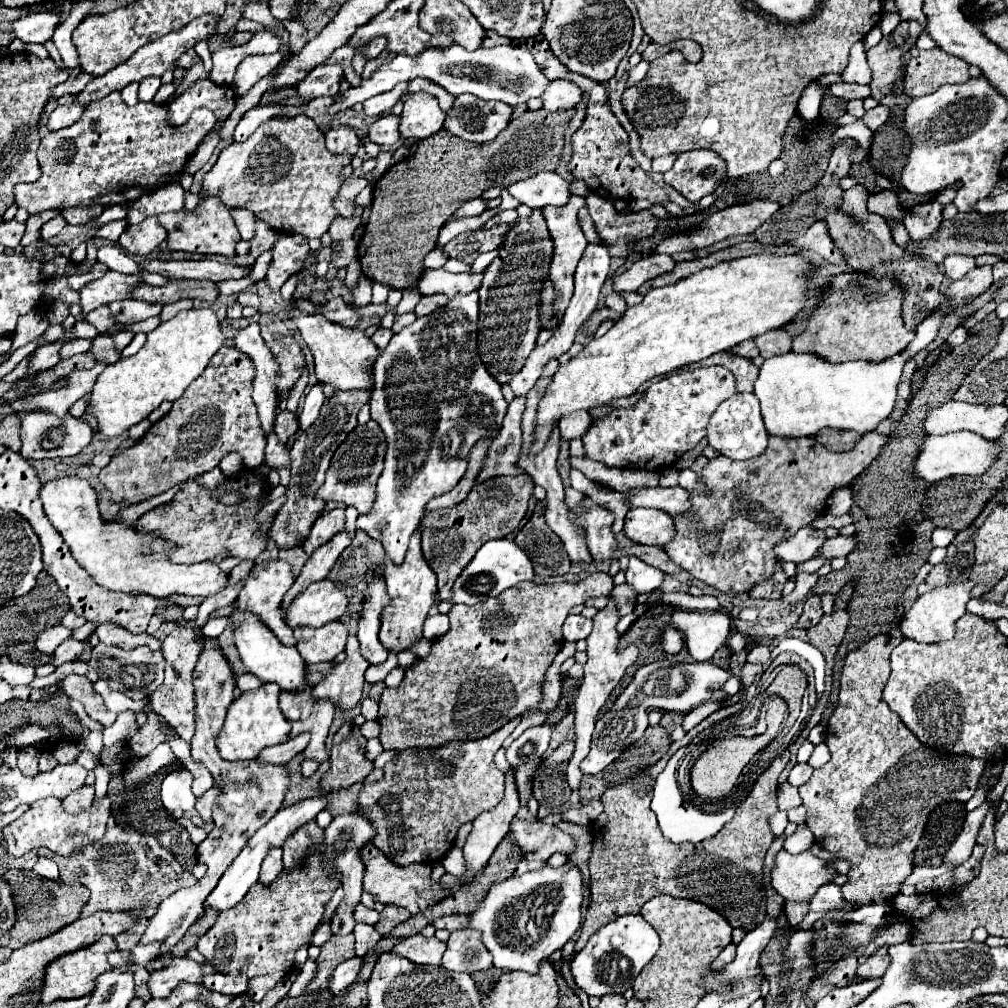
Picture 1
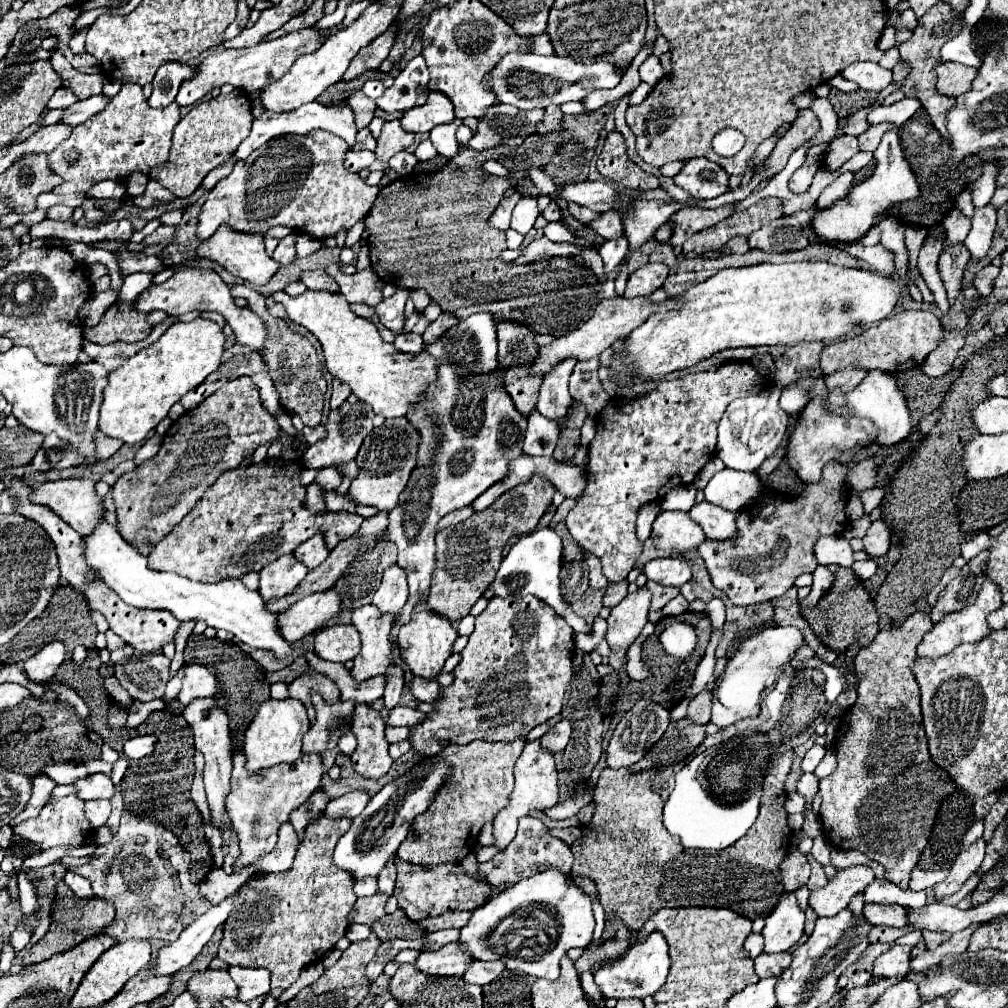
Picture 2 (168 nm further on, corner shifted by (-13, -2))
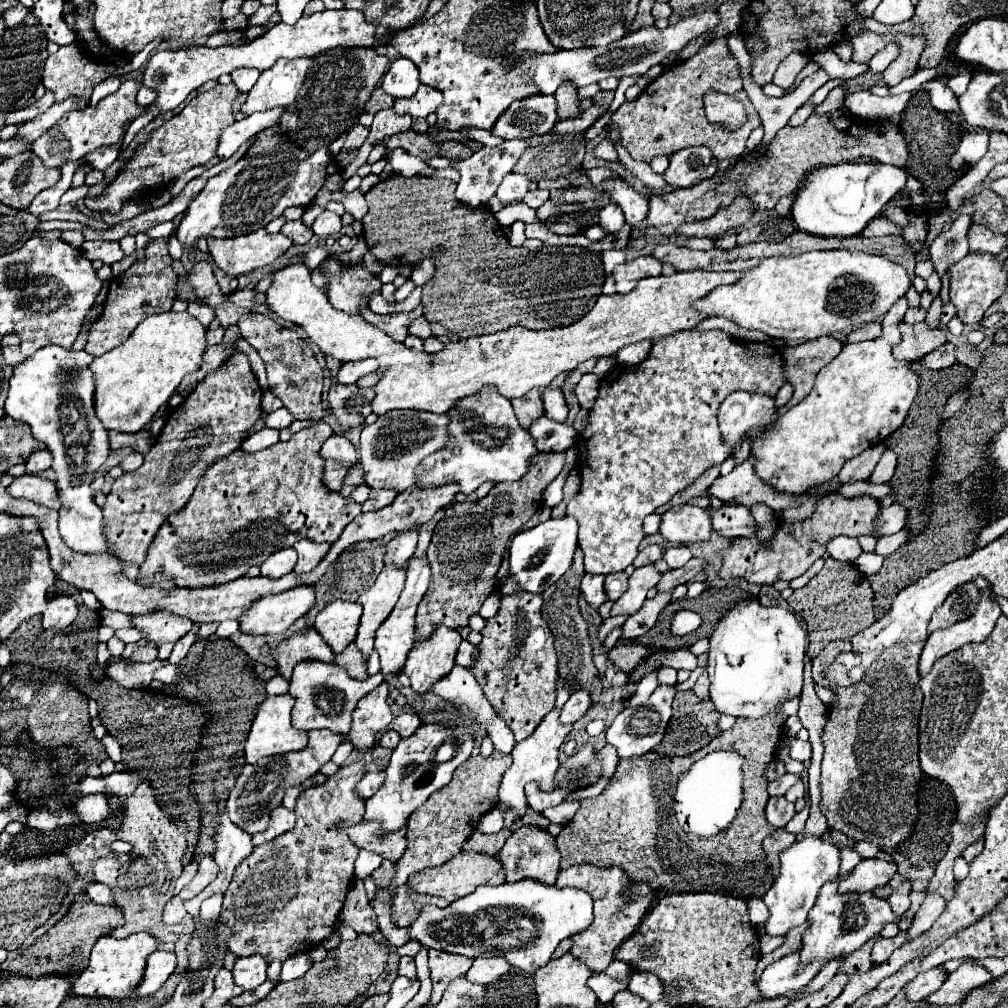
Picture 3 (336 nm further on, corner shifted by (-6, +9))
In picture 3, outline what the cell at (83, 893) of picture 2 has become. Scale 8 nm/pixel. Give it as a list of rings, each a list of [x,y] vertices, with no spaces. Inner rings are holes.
[[[87,883],[85,885],[85,891],[87,891],[87,895],[95,901],[95,903],[101,903],[101,905],[115,905],[115,901],[113,901],[113,895],[111,895],[111,891],[105,887],[105,885],[101,885],[101,883]]]

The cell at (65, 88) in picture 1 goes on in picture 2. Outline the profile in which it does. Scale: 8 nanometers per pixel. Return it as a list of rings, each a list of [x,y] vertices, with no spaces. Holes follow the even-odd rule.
[[[58,88],[56,92],[54,92],[54,96],[50,98],[50,102],[48,102],[48,108],[52,110],[52,108],[68,108],[70,104],[74,104],[78,98],[68,90],[68,88]]]

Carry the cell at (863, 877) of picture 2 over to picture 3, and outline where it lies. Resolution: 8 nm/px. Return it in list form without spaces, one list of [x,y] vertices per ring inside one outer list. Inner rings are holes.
[[[863,859],[845,879],[839,881],[839,893],[873,891],[875,887],[887,885],[895,871],[897,871],[895,863],[887,863],[883,859]]]

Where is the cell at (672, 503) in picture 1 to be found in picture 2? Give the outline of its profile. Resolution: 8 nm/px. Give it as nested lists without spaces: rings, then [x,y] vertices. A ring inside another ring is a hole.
[[[706,500],[700,504],[694,504],[694,508],[690,510],[690,518],[704,528],[710,540],[728,540],[738,532],[736,514],[720,506],[714,506]]]

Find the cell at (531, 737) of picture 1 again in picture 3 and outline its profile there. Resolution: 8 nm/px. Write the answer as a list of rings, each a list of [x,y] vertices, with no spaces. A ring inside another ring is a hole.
[[[575,691],[569,701],[563,705],[561,713],[559,713],[559,723],[563,725],[571,725],[575,723],[577,719],[581,719],[591,707],[591,699],[589,699],[589,693],[587,691]]]

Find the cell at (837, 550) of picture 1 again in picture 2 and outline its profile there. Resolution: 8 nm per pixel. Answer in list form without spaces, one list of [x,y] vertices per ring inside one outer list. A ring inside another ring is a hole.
[[[884,520],[872,522],[864,536],[864,552],[870,556],[884,556],[890,548],[890,528]]]

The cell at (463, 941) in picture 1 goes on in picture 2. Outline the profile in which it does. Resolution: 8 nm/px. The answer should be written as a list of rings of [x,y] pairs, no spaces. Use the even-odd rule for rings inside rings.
[[[474,960],[472,966],[468,968],[464,982],[468,984],[476,984],[476,986],[486,986],[490,982],[494,982],[502,972],[504,972],[504,962],[494,960],[494,962],[478,962]]]

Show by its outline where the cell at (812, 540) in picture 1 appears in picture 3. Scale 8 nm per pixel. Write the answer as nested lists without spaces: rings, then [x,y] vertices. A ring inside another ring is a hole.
[[[833,537],[827,545],[827,555],[831,555],[837,561],[853,563],[861,555],[861,547],[853,537]]]

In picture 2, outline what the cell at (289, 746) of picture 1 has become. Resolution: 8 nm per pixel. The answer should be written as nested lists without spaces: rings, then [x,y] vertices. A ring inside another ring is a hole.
[[[312,692],[312,702],[314,702],[314,710],[316,710],[316,720],[310,724],[308,734],[304,736],[304,746],[302,746],[302,754],[312,754],[312,752],[324,752],[330,748],[338,746],[338,738],[348,732],[352,726],[352,712],[354,712],[354,704],[350,700],[338,700],[336,704],[328,704],[320,692]]]

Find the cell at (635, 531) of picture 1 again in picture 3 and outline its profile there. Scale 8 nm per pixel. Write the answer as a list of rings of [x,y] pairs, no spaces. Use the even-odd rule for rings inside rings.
[[[679,505],[661,515],[659,533],[673,545],[687,545],[693,541],[707,541],[711,535],[709,515],[701,507]]]

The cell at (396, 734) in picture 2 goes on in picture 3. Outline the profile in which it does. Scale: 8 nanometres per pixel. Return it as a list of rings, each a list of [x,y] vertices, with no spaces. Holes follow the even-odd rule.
[[[401,713],[391,721],[391,729],[397,731],[401,737],[409,737],[415,733],[415,729],[421,725],[421,719],[415,713]]]

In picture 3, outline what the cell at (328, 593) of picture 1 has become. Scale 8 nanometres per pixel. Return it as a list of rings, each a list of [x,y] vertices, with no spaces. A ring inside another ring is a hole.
[[[299,585],[279,595],[269,595],[239,621],[243,633],[251,635],[281,635],[299,617],[303,617],[315,605],[315,589]]]

